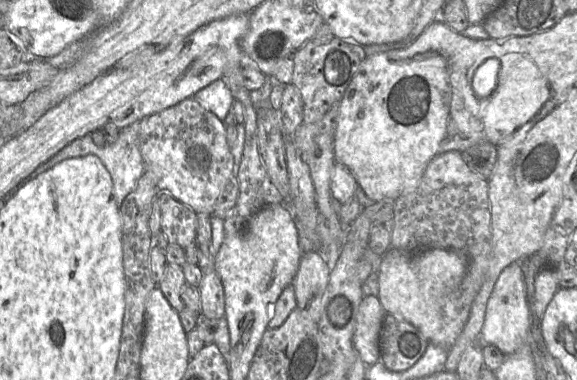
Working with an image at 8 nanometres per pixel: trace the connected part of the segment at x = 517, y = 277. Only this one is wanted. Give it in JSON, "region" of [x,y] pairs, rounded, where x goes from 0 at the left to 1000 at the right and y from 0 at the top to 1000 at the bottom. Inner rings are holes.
{"region":[[[913,679],[905,687],[894,687],[873,705],[860,737],[853,771],[844,792],[839,850],[834,866],[832,887],[837,903],[846,903],[860,911],[873,934],[886,934],[898,924],[906,908],[915,903],[915,845],[917,818],[913,795],[912,753],[906,726],[906,711],[901,689],[908,689]]]}

